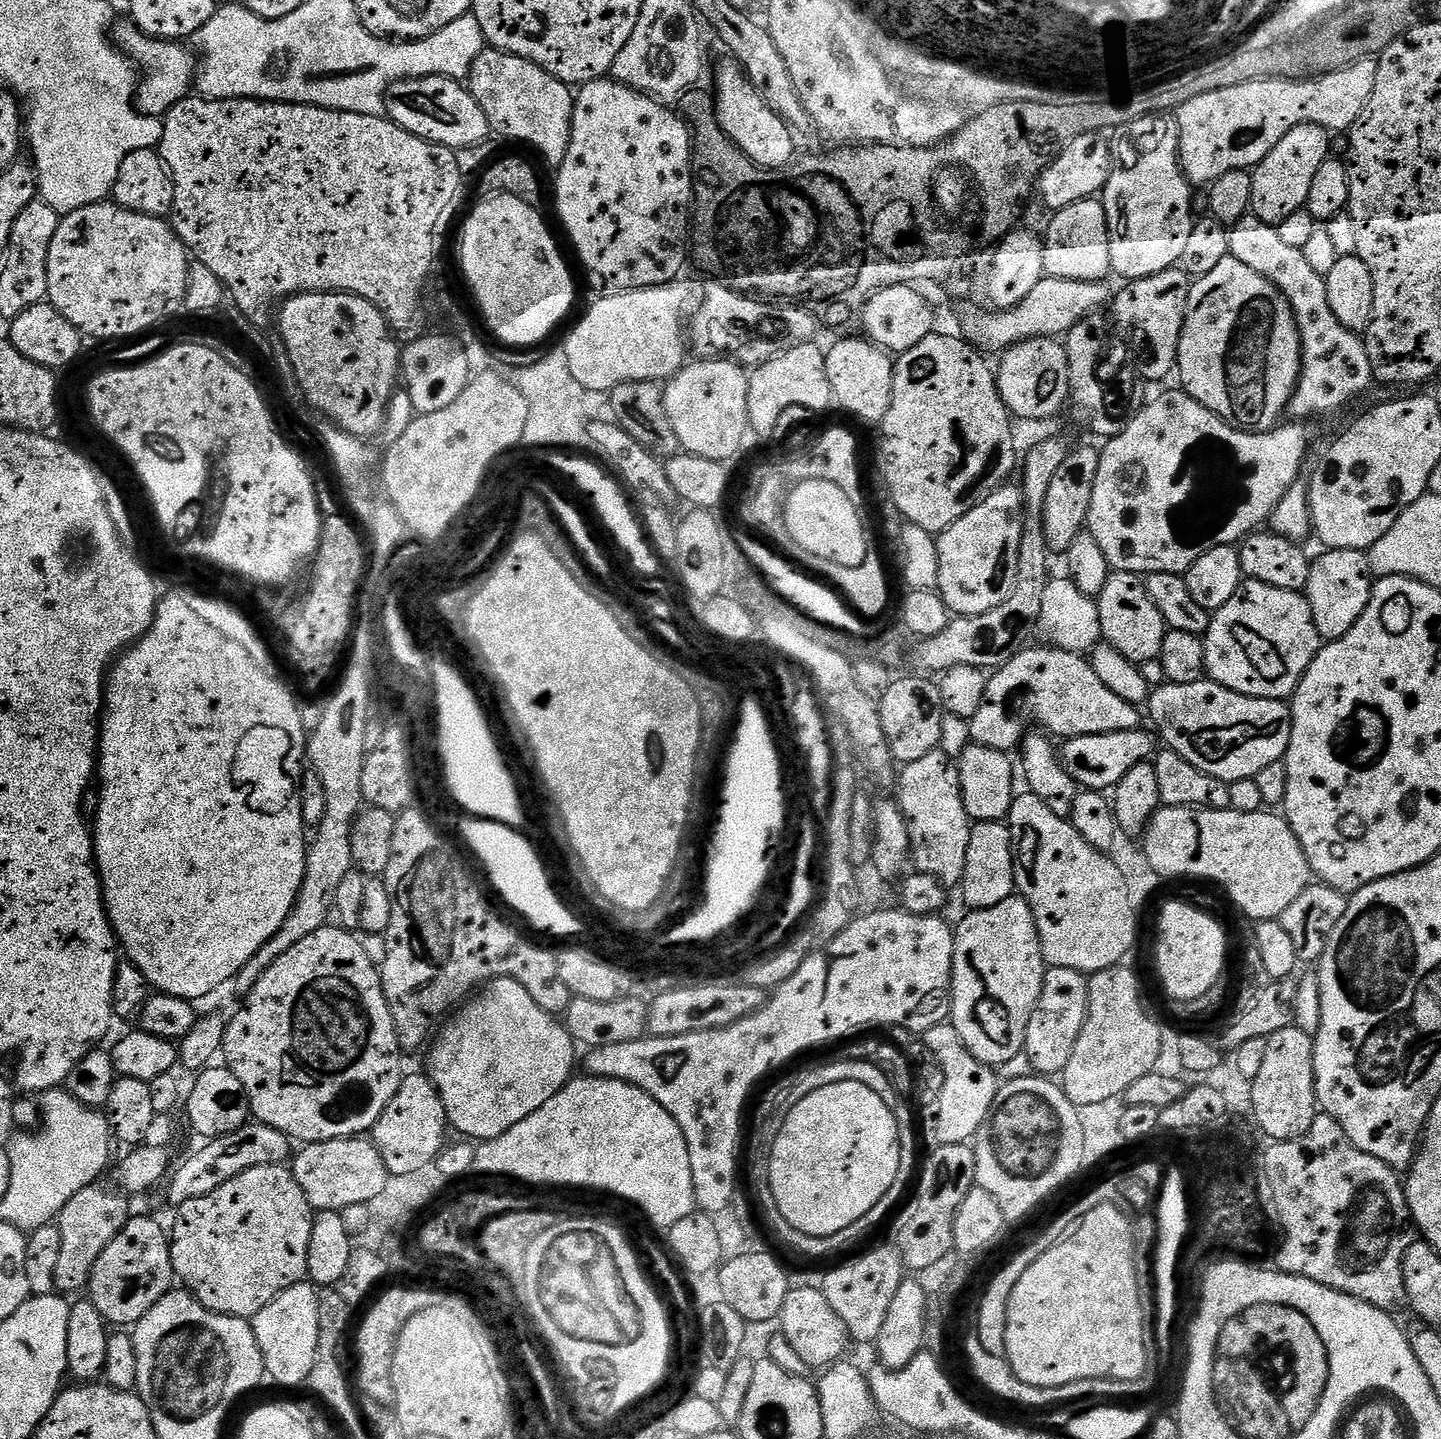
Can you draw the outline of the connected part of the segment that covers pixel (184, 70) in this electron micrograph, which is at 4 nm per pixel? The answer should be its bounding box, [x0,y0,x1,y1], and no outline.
[114,18,198,117]

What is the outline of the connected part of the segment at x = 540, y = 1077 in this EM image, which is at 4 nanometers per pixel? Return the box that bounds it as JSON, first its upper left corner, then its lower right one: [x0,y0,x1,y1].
[426,977,578,1142]

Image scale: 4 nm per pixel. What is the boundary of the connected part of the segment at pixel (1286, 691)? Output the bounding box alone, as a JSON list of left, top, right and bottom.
[1204,579,1322,701]

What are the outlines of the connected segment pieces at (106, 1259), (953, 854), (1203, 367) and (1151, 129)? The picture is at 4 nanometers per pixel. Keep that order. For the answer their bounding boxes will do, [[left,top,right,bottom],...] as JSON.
[[86,1214,173,1326],[898,750,973,886],[1176,255,1300,432],[1102,114,1194,282]]

